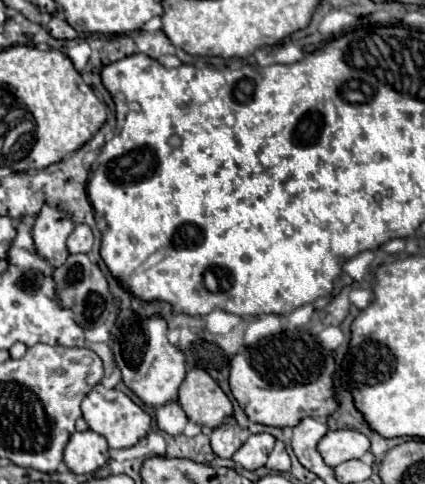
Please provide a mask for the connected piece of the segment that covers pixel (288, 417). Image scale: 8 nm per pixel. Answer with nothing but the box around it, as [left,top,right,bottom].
[230,332,338,426]

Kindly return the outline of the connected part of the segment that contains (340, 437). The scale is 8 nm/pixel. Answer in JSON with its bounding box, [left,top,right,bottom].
[318,430,370,466]

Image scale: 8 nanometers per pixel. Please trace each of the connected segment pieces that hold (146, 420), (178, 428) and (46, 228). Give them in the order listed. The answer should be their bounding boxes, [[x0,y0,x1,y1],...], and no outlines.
[[82,384,150,448],[156,402,188,436],[32,206,74,268]]

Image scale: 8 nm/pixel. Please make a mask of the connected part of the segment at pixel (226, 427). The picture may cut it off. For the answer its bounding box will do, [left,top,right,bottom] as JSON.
[210,422,242,458]

